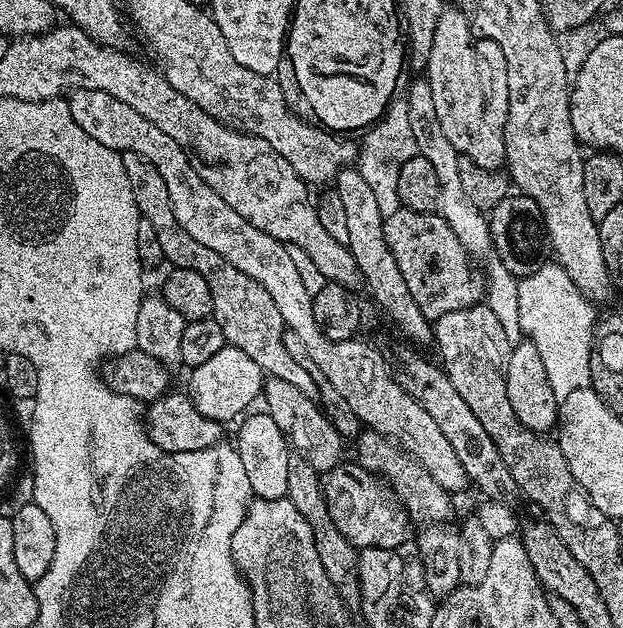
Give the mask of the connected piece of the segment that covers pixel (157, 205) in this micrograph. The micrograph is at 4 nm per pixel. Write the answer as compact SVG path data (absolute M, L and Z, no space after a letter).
M122 152L121 161L123 170L127 170L127 182L131 182L131 194L135 194L137 211L142 220L151 222L159 238L159 246L163 246L165 260L174 268L186 268L195 270L195 274L203 274L207 286L211 286L212 317L219 322L219 326L223 326L226 345L243 350L247 358L252 358L258 364L262 373L283 378L283 382L291 382L291 386L303 390L303 394L316 397L317 387L309 368L304 363L301 365L285 345L287 329L275 302L271 302L271 294L267 294L267 290L263 290L255 278L247 278L243 270L235 270L227 258L219 258L219 254L207 250L203 242L195 242L195 238L191 238L191 234L179 226L171 210L167 186L163 186L163 178L154 164L134 152Z

